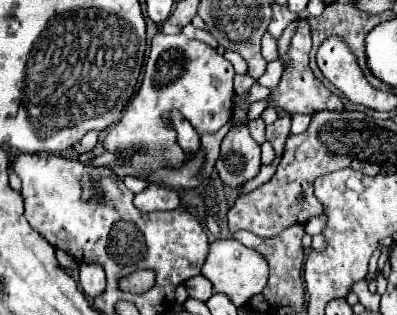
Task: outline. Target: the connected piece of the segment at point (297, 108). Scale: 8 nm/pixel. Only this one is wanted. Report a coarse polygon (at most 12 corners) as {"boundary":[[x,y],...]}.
{"boundary":[[301,20],[289,66],[271,100],[285,114],[343,110],[309,68],[311,28]]}

